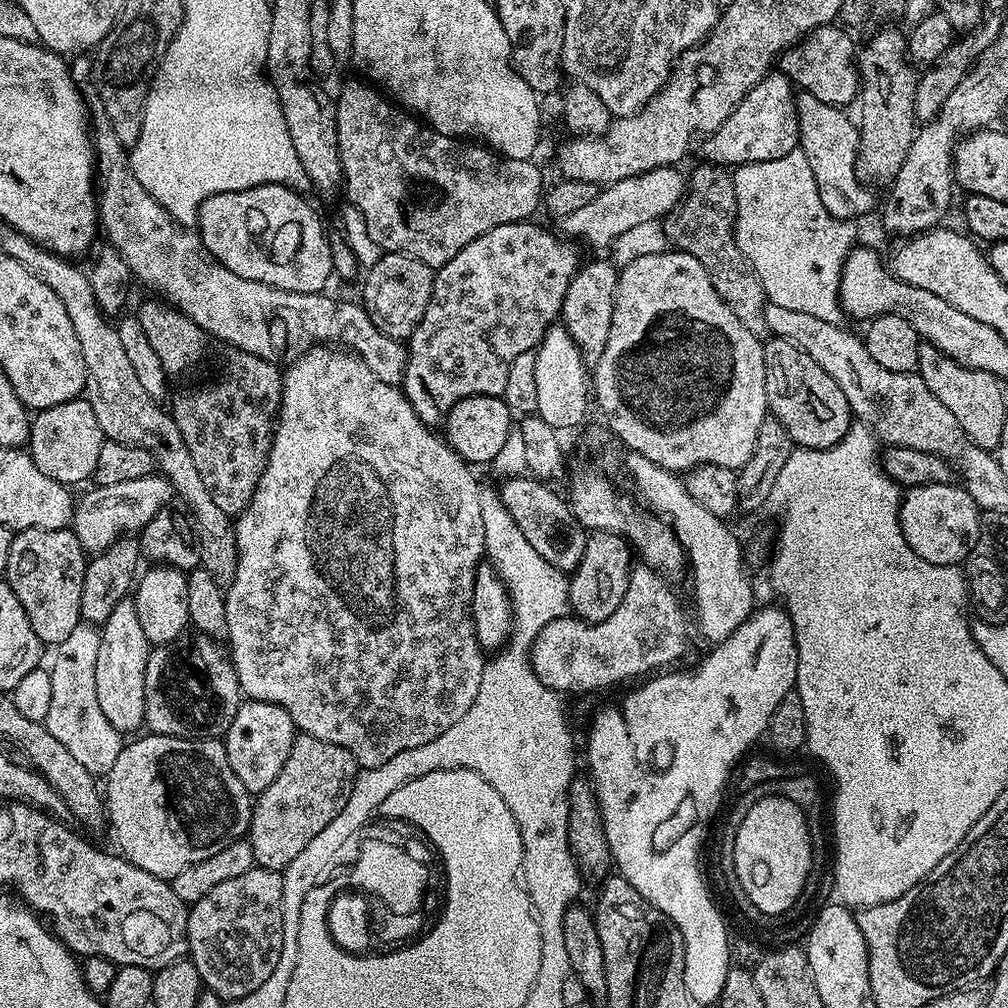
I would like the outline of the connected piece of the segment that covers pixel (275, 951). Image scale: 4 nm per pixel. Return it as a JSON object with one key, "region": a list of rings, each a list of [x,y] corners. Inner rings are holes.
{"region":[[[254,866],[238,878],[214,886],[188,910],[188,956],[198,970],[200,983],[221,1002],[254,994],[282,954],[282,875]]]}

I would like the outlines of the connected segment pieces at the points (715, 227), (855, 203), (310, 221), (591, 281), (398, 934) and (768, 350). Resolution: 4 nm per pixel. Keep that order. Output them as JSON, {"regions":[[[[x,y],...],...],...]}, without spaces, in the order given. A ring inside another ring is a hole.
{"regions":[[[[700,162],[692,176],[690,172],[687,177],[684,197],[674,210],[668,212],[662,223],[665,241],[673,249],[690,254],[690,258],[698,258],[718,296],[751,333],[763,337],[767,333],[764,312],[767,296],[757,272],[737,246],[736,199],[731,173],[721,165]]],[[[801,91],[796,98],[800,119],[799,151],[806,154],[810,170],[814,170],[814,182],[818,186],[818,198],[834,219],[855,221],[855,216],[864,216],[876,204],[876,196],[865,181],[856,175],[856,155],[860,145],[860,130],[855,119],[847,116],[843,107],[821,102],[814,94]]],[[[263,184],[241,192],[219,192],[206,198],[200,207],[198,235],[210,250],[212,257],[226,270],[234,270],[238,278],[250,278],[254,282],[266,282],[278,290],[310,294],[323,293],[328,279],[333,279],[332,245],[330,236],[324,233],[320,216],[300,197],[295,188],[284,184]]],[[[611,259],[581,263],[566,290],[564,305],[560,311],[564,329],[574,338],[585,364],[594,366],[606,350],[606,338],[610,338],[610,318],[614,318],[614,298],[620,277],[617,265]]],[[[398,848],[402,854],[406,854],[410,860],[414,860],[422,870],[424,870],[424,884],[422,884],[422,890],[420,890],[420,896],[418,896],[418,902],[414,904],[414,908],[410,908],[408,912],[414,912],[414,918],[404,918],[402,922],[396,920],[396,916],[400,916],[400,910],[396,910],[394,906],[390,906],[390,902],[386,902],[378,892],[370,890],[370,888],[364,888],[363,886],[357,886],[357,880],[355,877],[348,878],[349,888],[352,892],[345,891],[342,894],[342,908],[344,908],[344,914],[358,914],[362,918],[362,922],[356,922],[356,920],[350,920],[348,924],[360,924],[364,934],[362,934],[362,946],[360,946],[360,952],[364,954],[374,954],[374,950],[384,950],[384,948],[392,948],[392,946],[386,946],[386,938],[390,940],[402,940],[408,932],[412,932],[412,936],[428,936],[435,932],[436,928],[440,926],[441,921],[444,921],[445,913],[448,912],[449,902],[449,888],[451,888],[451,877],[448,872],[447,856],[444,852],[440,852],[440,848]],[[370,910],[376,914],[376,934],[382,934],[382,936],[372,936],[370,938]]],[[[768,338],[763,341],[764,361],[766,362],[766,398],[768,411],[776,417],[782,426],[786,426],[786,434],[790,434],[793,445],[797,448],[829,448],[834,446],[848,433],[854,423],[852,407],[846,402],[846,394],[842,394],[842,386],[810,358],[794,342]]]]}

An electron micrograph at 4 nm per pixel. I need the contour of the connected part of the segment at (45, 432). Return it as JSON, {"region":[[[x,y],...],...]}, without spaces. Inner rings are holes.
{"region":[[[77,398],[62,402],[58,406],[41,408],[32,416],[32,429],[26,445],[34,466],[54,478],[54,482],[65,486],[91,481],[98,466],[98,453],[101,452],[106,437],[102,426],[98,426],[98,417],[87,398]]]}

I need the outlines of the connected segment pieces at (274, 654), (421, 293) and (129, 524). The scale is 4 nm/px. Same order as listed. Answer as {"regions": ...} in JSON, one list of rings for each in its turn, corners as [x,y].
{"regions":[[[[317,346],[308,349],[307,352],[297,355],[296,361],[284,372],[284,385],[282,386],[282,402],[280,403],[280,414],[276,418],[276,426],[272,434],[272,448],[268,451],[268,461],[260,475],[258,486],[252,495],[250,506],[235,521],[236,526],[236,573],[232,583],[227,585],[224,593],[226,602],[226,626],[228,627],[227,643],[232,644],[230,655],[232,665],[238,674],[241,693],[249,700],[261,700],[282,706],[286,714],[294,722],[294,726],[303,735],[322,738],[322,742],[334,742],[334,746],[342,746],[354,754],[357,765],[360,768],[373,768],[382,766],[382,762],[390,762],[394,754],[402,754],[402,750],[414,750],[414,746],[422,746],[442,730],[450,730],[466,710],[474,703],[474,698],[478,698],[478,686],[482,682],[482,670],[486,663],[485,649],[480,647],[476,637],[476,627],[472,621],[472,599],[474,598],[474,584],[476,582],[476,569],[480,567],[485,559],[484,535],[482,534],[482,502],[480,494],[482,484],[476,481],[476,476],[468,461],[461,458],[458,453],[448,446],[448,441],[443,435],[437,434],[428,425],[414,414],[414,406],[404,396],[403,391],[395,384],[382,382],[366,362],[362,362],[347,350],[337,350],[332,346]]],[[[384,252],[364,275],[366,278],[360,298],[371,321],[388,337],[408,339],[417,328],[433,296],[435,271],[420,259],[404,252]]],[[[153,474],[146,478],[134,478],[130,482],[114,482],[113,484],[102,484],[93,487],[93,492],[88,492],[84,497],[77,499],[74,504],[74,511],[70,521],[70,527],[76,533],[78,542],[82,542],[85,553],[95,554],[107,550],[115,540],[119,540],[125,534],[139,533],[158,514],[160,508],[167,508],[173,503],[174,493],[172,484],[167,476]]]]}

